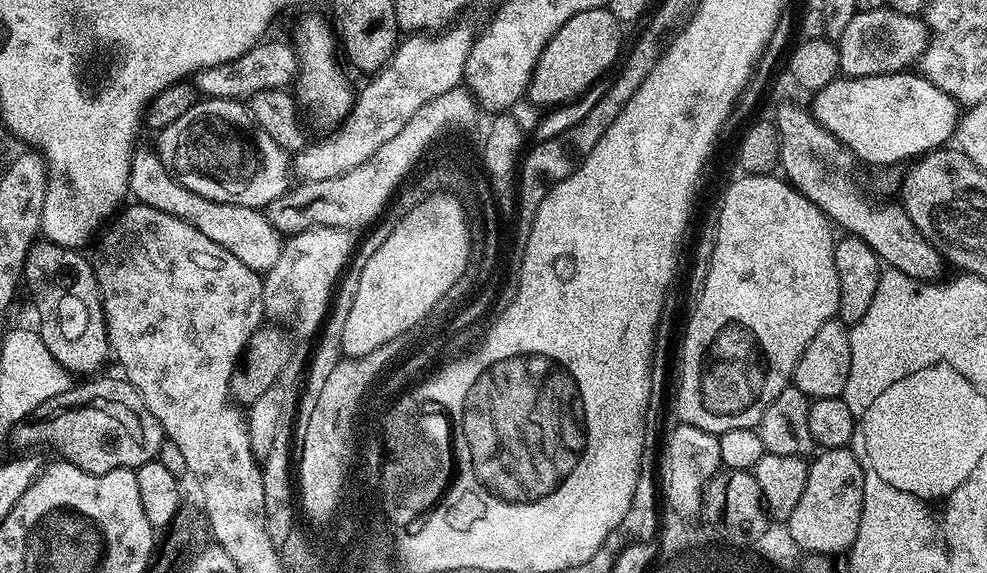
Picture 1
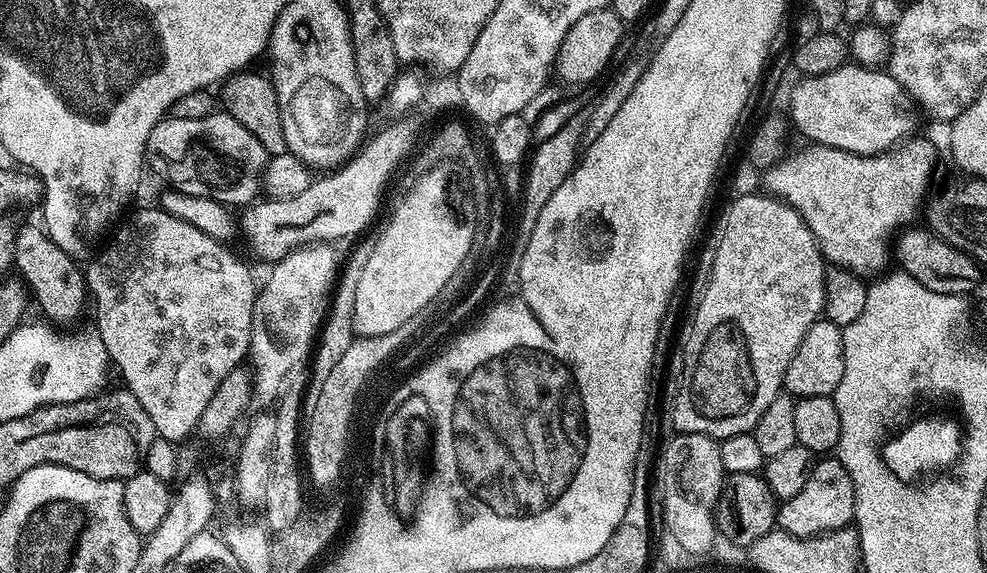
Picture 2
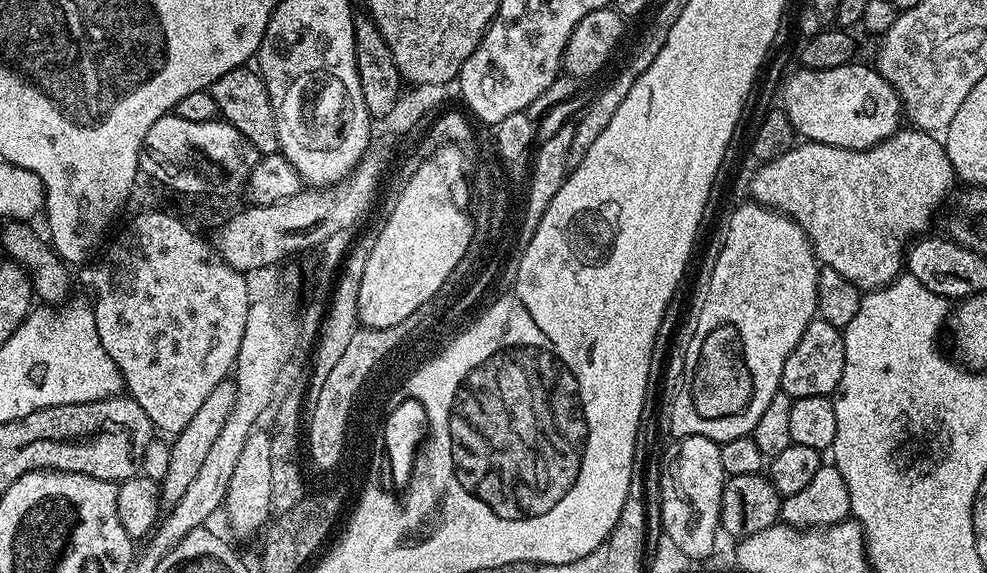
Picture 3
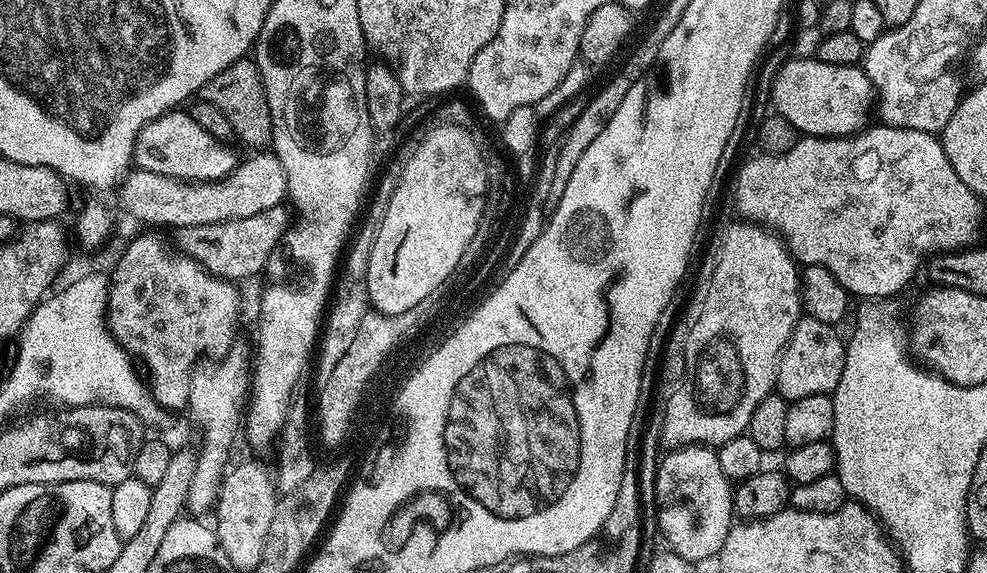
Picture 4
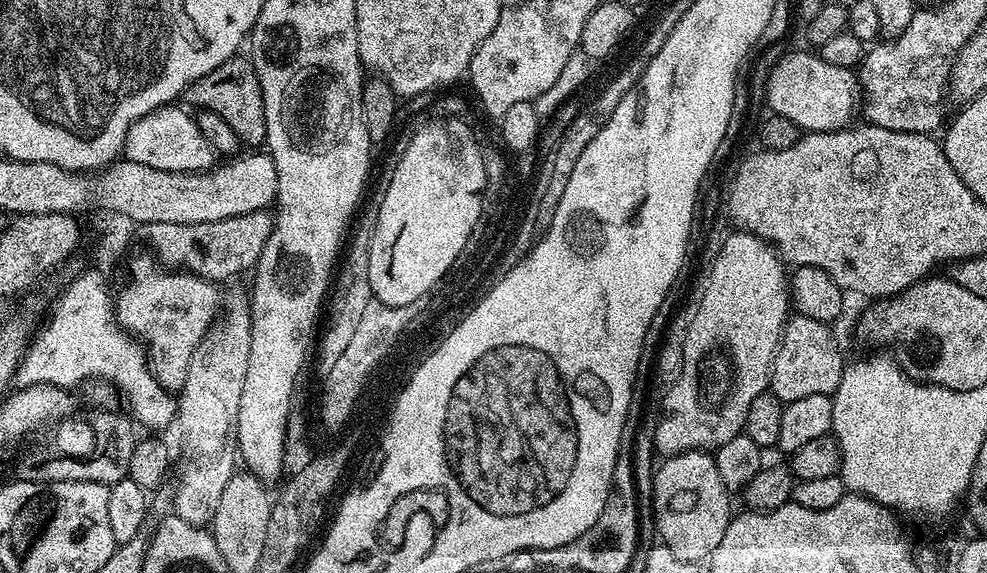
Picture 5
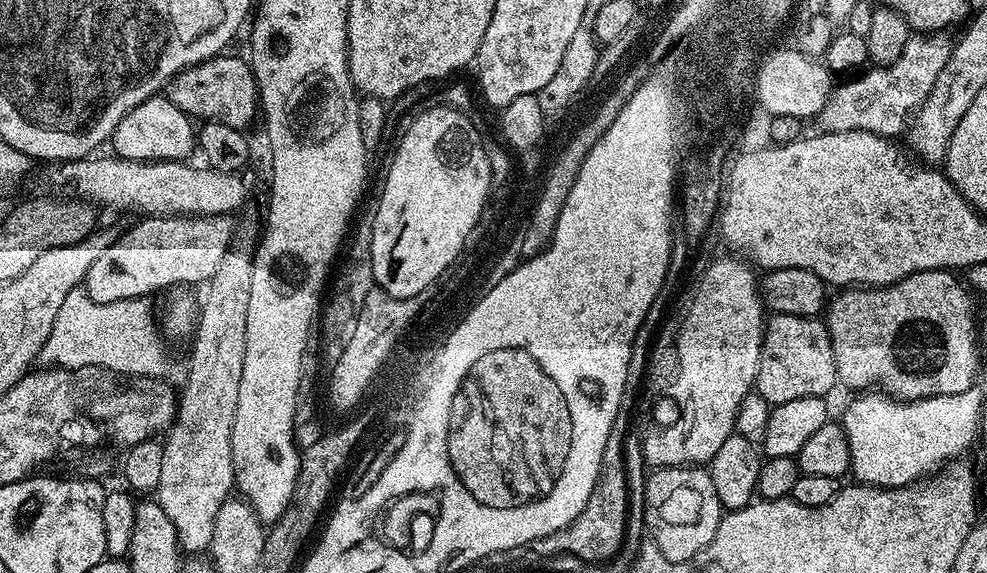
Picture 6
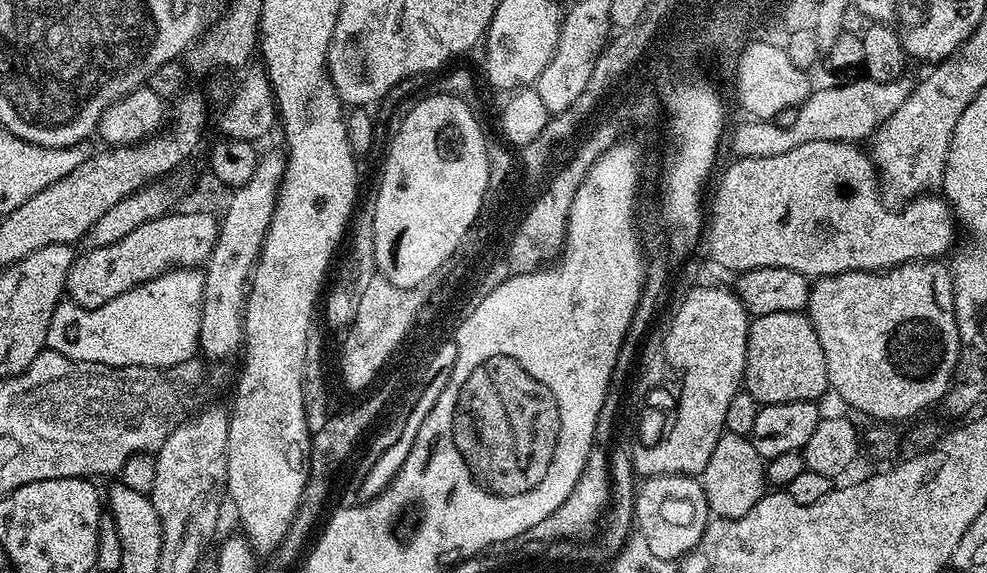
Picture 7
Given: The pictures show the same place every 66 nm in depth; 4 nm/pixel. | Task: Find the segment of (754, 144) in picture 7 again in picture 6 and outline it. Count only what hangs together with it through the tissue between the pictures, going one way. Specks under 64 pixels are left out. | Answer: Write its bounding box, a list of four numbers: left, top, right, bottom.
[815,30,954,137]

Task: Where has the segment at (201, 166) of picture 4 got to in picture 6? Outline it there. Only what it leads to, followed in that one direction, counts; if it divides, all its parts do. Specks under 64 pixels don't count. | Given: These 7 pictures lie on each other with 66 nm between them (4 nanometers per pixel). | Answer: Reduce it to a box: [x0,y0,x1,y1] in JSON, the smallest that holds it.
[110,94,197,160]

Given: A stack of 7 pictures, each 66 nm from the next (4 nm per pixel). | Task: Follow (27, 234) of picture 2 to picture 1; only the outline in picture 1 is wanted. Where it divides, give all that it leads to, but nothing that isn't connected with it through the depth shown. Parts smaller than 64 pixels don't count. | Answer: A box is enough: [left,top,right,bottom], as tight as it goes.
[23,238,109,374]

